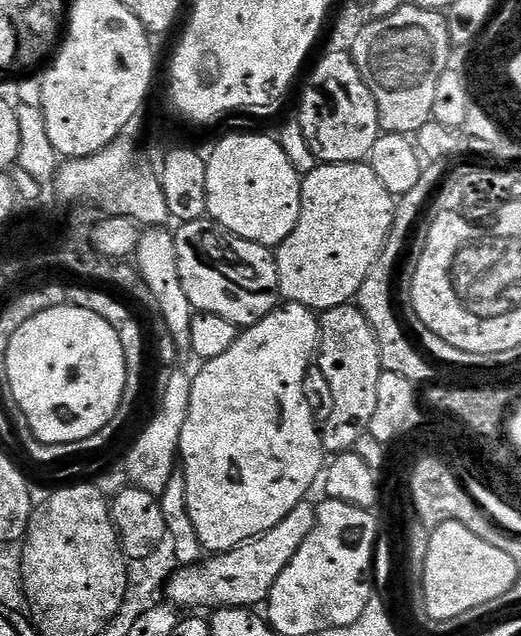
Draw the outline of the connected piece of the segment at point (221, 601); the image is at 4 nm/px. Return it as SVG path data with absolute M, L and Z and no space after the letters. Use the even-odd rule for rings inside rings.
M305 499L282 519L282 523L266 531L263 537L256 537L247 545L239 545L228 553L217 553L194 565L186 565L176 570L167 581L166 596L173 606L184 611L212 611L217 607L246 609L265 604L282 571L298 555L298 547L306 543L306 535L314 531L317 506ZM260 605L260 606L256 606ZM184 608L184 609L183 609ZM204 608L204 609L200 609Z

